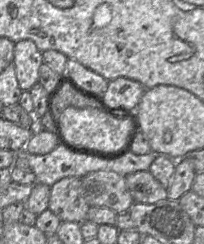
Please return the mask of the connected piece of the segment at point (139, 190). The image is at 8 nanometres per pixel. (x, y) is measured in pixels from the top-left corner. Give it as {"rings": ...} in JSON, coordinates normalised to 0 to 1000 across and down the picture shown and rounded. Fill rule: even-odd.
{"rings":[[[725,701],[613,721],[618,766],[657,832],[750,836],[819,811],[819,775]]]}

